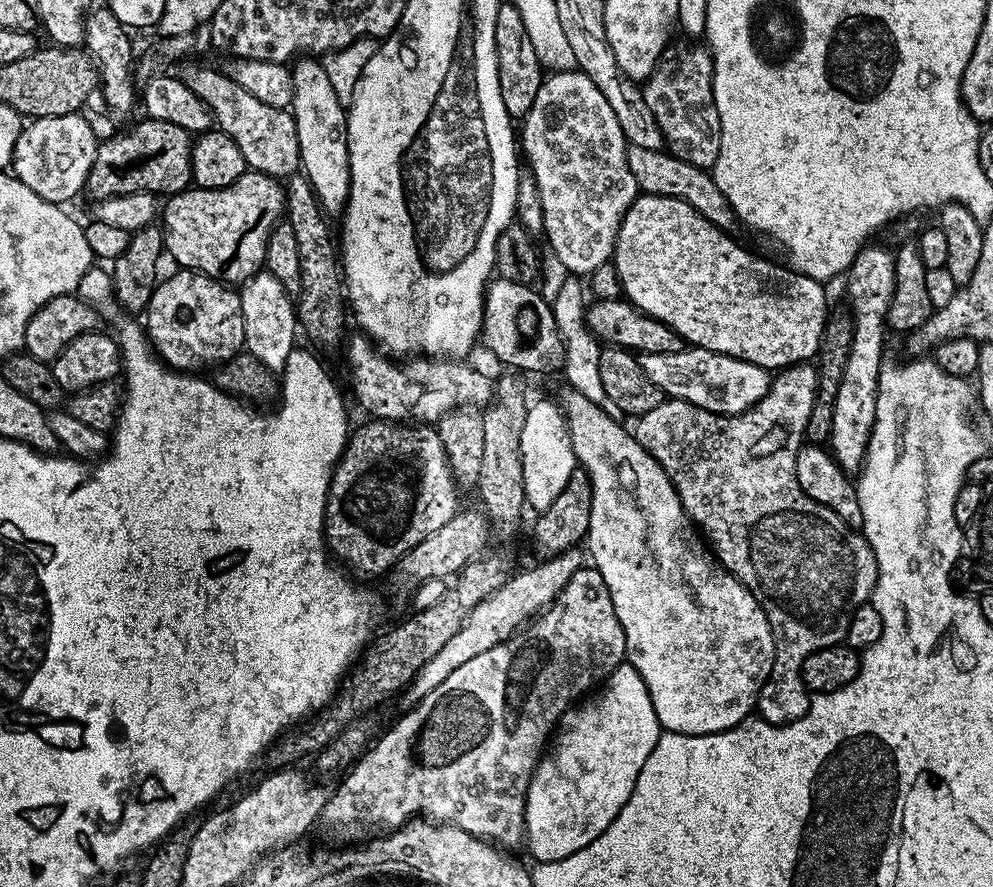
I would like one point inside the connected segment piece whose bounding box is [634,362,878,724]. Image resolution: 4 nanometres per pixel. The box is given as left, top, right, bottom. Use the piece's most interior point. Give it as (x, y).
(736, 475)

